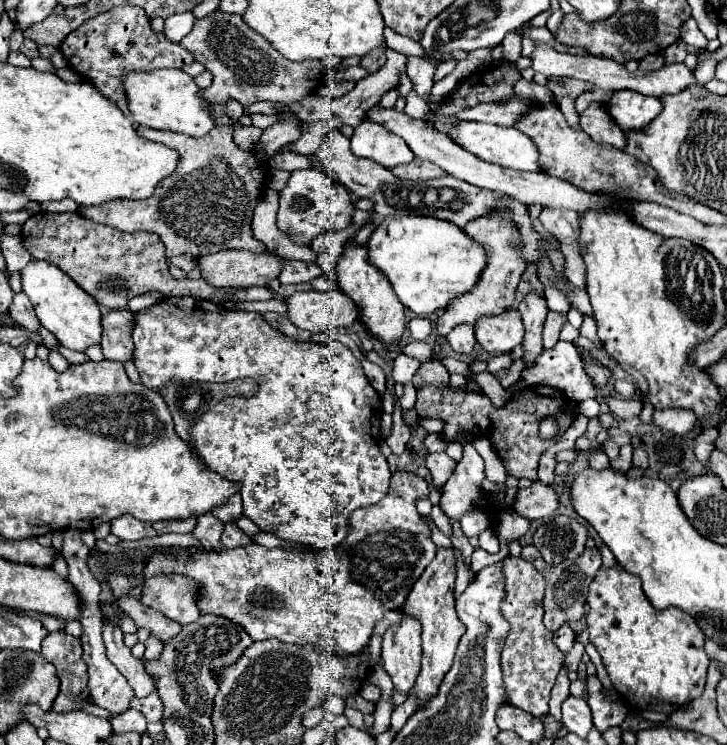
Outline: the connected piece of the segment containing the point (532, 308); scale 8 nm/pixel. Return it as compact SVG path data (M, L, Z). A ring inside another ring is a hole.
M537 292L527 294L517 310L519 310L519 314L523 318L523 326L525 326L525 338L521 342L523 362L525 362L525 366L533 366L533 362L537 360L537 354L541 354L541 348L543 348L541 332L543 332L543 324L545 324L549 310L547 310L545 298L539 296Z

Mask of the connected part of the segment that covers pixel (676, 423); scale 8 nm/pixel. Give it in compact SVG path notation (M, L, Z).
M655 410L653 424L663 430L671 430L679 436L689 436L695 426L695 414L689 410Z

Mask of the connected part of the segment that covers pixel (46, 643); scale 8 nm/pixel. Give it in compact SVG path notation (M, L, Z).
M51 632L43 640L41 654L57 668L57 676L61 680L59 696L53 702L53 712L75 712L81 710L79 698L93 704L89 700L89 688L87 688L87 666L83 660L81 640L73 638L65 632Z

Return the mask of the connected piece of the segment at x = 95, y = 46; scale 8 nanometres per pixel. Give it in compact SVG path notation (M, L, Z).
M117 6L113 10L107 10L105 14L89 18L83 26L73 30L63 40L61 52L69 60L69 66L85 80L89 80L101 94L105 94L105 98L115 102L125 116L129 116L129 108L121 88L121 80L127 72L149 72L159 66L183 68L195 62L193 54L189 54L189 50L185 50L181 44L171 42L163 32L155 34L151 30L149 18L137 6Z

